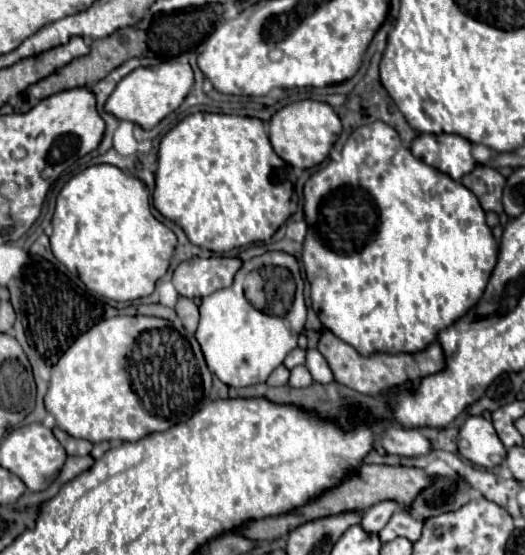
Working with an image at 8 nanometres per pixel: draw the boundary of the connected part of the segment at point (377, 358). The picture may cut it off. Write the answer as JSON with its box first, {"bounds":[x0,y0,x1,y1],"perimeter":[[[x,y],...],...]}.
{"bounds":[317,329,443,395],"perimeter":[[[321,329],[317,349],[325,357],[325,361],[329,363],[337,383],[347,385],[363,395],[383,395],[383,391],[391,389],[395,385],[401,385],[405,381],[413,381],[417,385],[421,377],[437,373],[443,369],[443,349],[437,341],[429,343],[423,351],[417,351],[417,353],[397,353],[397,355],[371,353],[371,355],[363,357],[351,345],[343,343],[339,337],[335,337],[329,329]]]}

